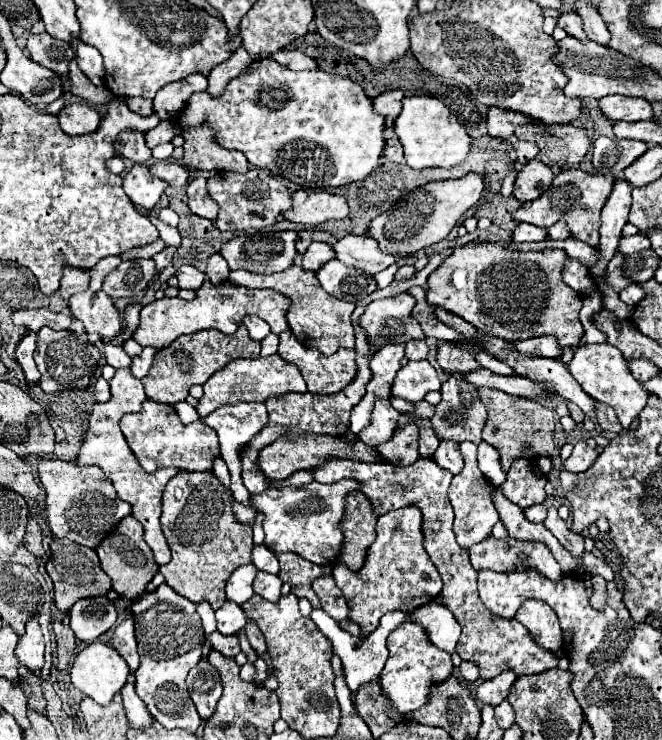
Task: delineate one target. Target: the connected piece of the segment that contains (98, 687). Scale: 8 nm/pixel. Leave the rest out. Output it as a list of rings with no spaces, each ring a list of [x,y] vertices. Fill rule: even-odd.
[[[94,641],[82,649],[70,669],[70,681],[84,695],[100,705],[108,705],[126,685],[130,667],[114,647]]]

